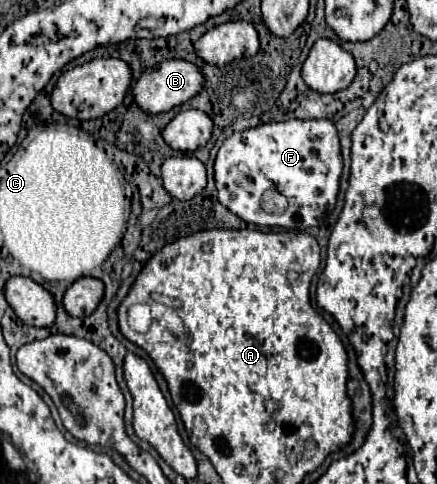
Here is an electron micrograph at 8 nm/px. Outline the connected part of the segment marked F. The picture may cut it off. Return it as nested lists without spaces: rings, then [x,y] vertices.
[[[290,119],[280,123],[266,123],[254,129],[232,133],[218,151],[214,163],[214,179],[218,189],[218,201],[234,215],[248,223],[304,229],[314,227],[326,219],[334,209],[338,197],[338,183],[342,175],[342,151],[338,131],[328,119]]]

